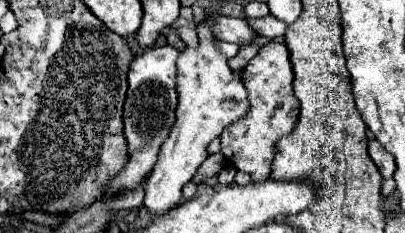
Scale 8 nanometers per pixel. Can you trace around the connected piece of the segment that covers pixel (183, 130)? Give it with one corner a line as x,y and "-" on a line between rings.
197,25
197,47
185,47
177,57
177,113
169,137
161,145
161,155
145,183
145,207
153,215
167,213
181,201
181,189
193,179
207,157
207,145
225,127
239,121
249,111
249,97
243,81
233,75
227,57
219,51
209,25

